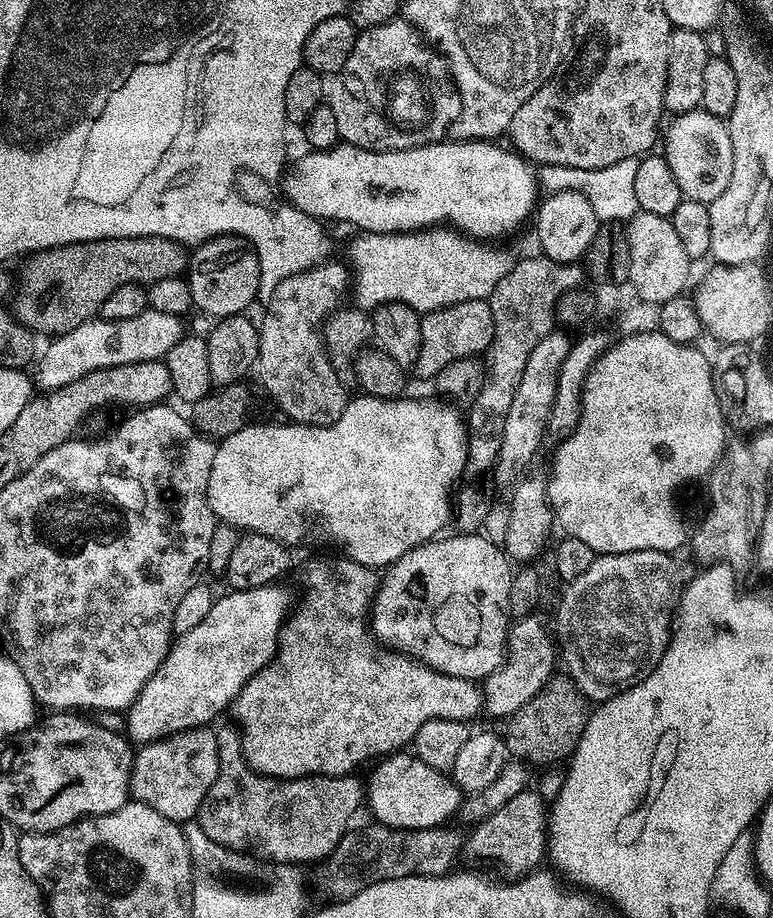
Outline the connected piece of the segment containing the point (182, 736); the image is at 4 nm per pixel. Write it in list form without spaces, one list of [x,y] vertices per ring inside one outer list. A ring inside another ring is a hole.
[[[211,727],[175,732],[153,744],[145,744],[133,755],[128,782],[131,799],[177,822],[188,822],[200,811],[202,802],[218,774],[218,746]]]

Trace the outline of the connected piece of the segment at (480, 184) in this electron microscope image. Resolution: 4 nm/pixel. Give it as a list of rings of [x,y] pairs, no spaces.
[[[466,140],[463,142],[437,142],[427,144],[421,148],[407,148],[397,152],[371,152],[365,148],[359,148],[353,144],[339,143],[335,148],[327,150],[308,150],[305,156],[293,166],[289,167],[282,176],[282,196],[289,204],[294,205],[299,212],[304,212],[308,216],[321,222],[328,220],[341,220],[344,224],[353,224],[360,232],[414,232],[433,226],[443,225],[451,222],[453,227],[467,232],[469,235],[478,238],[496,238],[492,236],[502,236],[506,232],[518,227],[524,219],[531,217],[534,212],[534,205],[537,203],[538,195],[538,176],[534,171],[533,165],[525,160],[519,152],[509,150],[507,147],[499,148],[499,143],[485,142],[483,140]]]

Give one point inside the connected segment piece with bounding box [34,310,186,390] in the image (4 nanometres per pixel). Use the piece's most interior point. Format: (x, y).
(98, 343)

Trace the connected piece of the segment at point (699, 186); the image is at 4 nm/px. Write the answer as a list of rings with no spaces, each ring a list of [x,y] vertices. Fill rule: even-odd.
[[[705,110],[681,112],[662,136],[662,155],[670,166],[685,200],[700,200],[709,205],[722,194],[730,180],[733,157],[728,125],[721,117]]]

